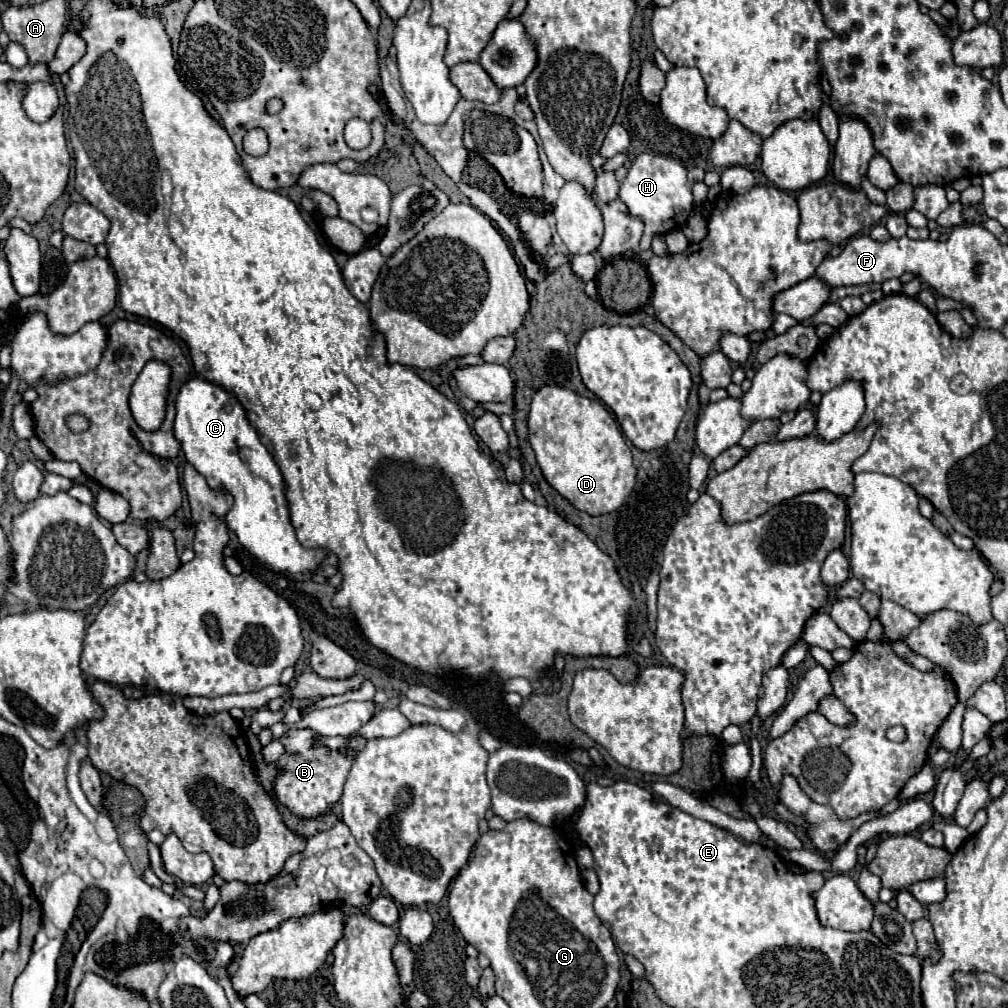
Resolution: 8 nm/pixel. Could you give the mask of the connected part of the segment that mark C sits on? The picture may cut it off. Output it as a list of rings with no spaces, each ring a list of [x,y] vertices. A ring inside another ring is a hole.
[[[191,376],[175,396],[175,410],[173,434],[181,442],[187,462],[207,478],[211,488],[225,486],[235,498],[233,508],[225,516],[229,530],[233,530],[239,542],[267,568],[289,572],[295,580],[307,580],[327,552],[307,550],[297,542],[289,522],[281,470],[249,424],[237,396],[201,376]]]

